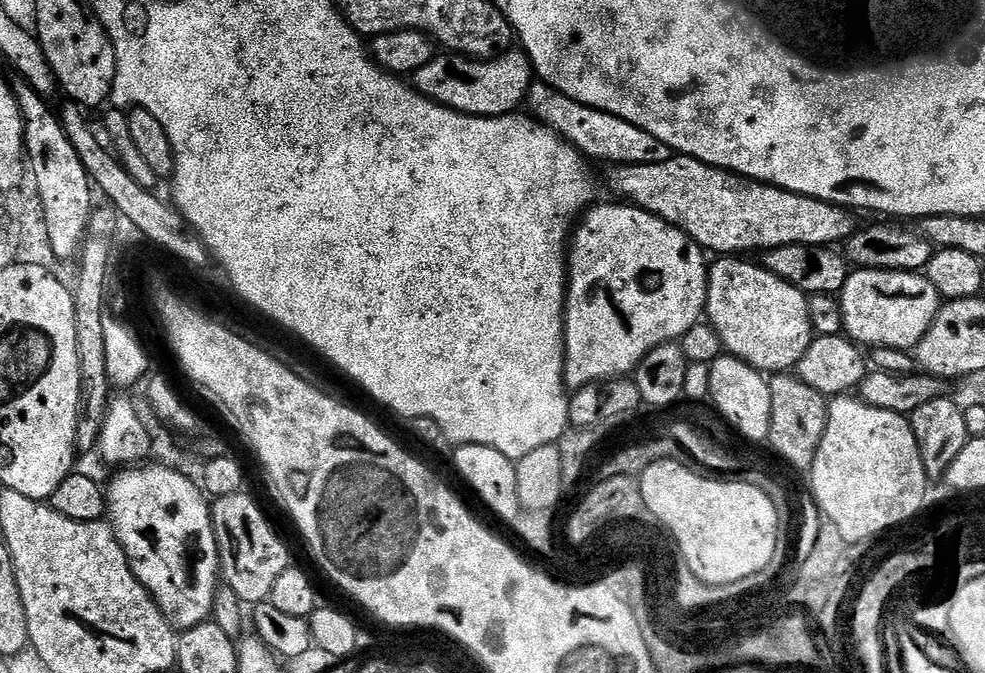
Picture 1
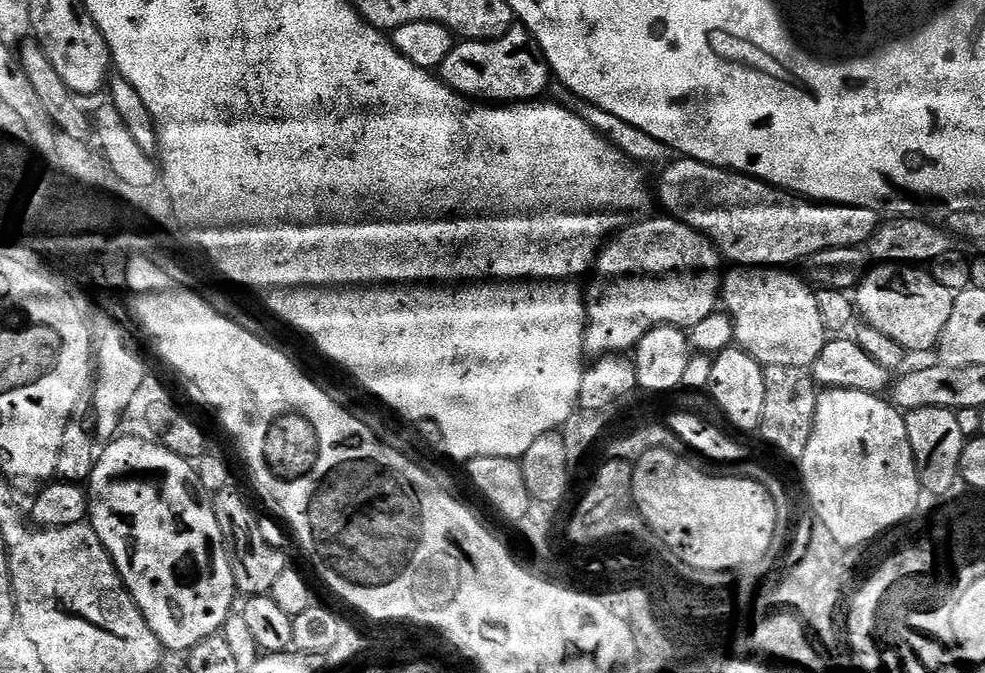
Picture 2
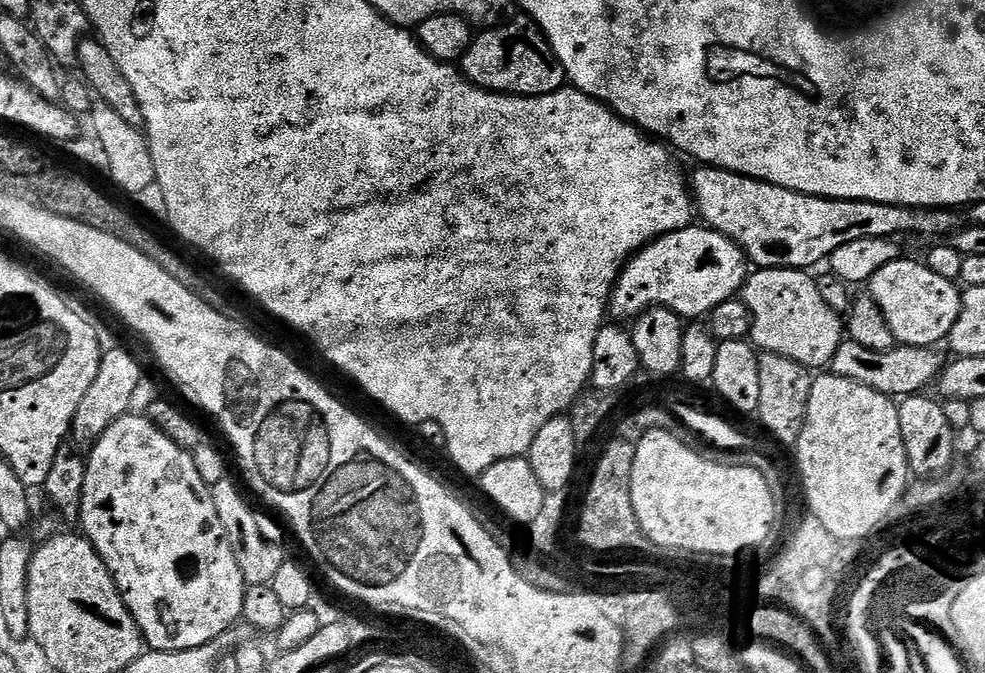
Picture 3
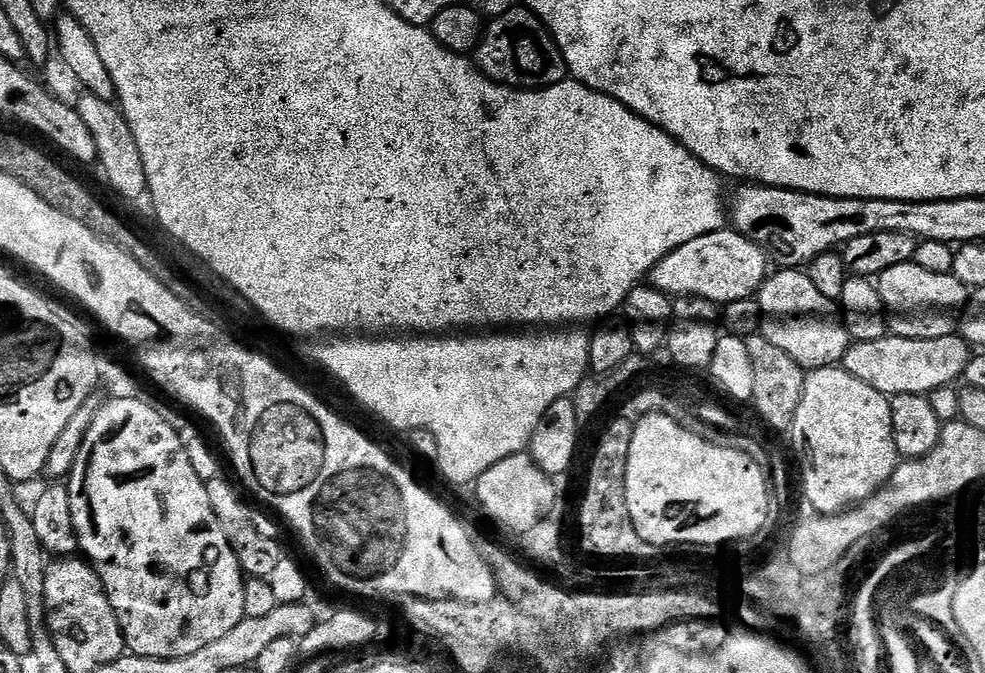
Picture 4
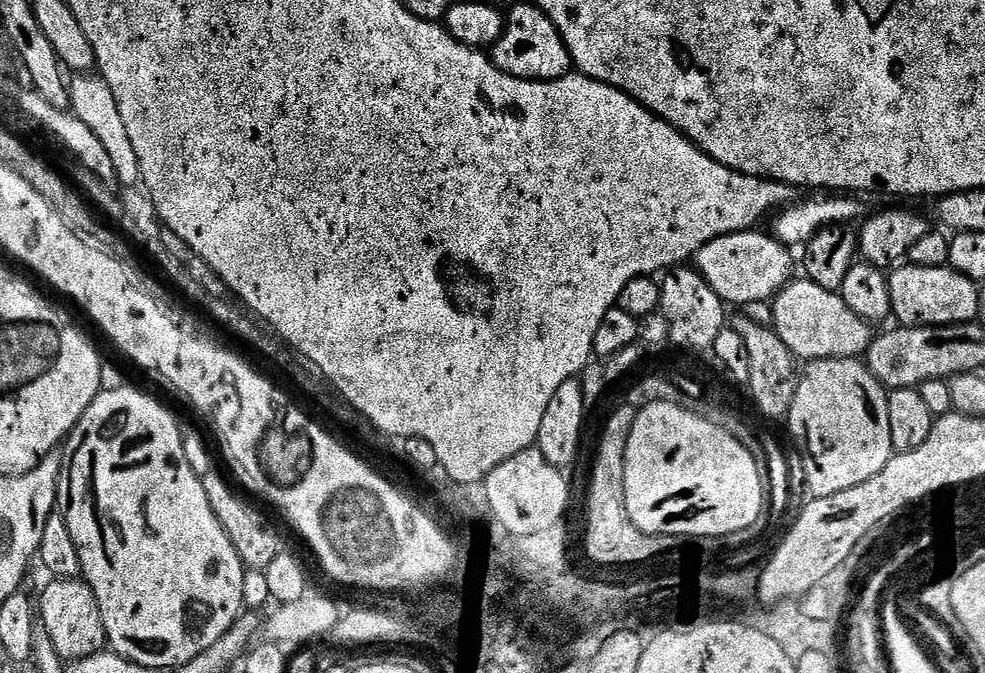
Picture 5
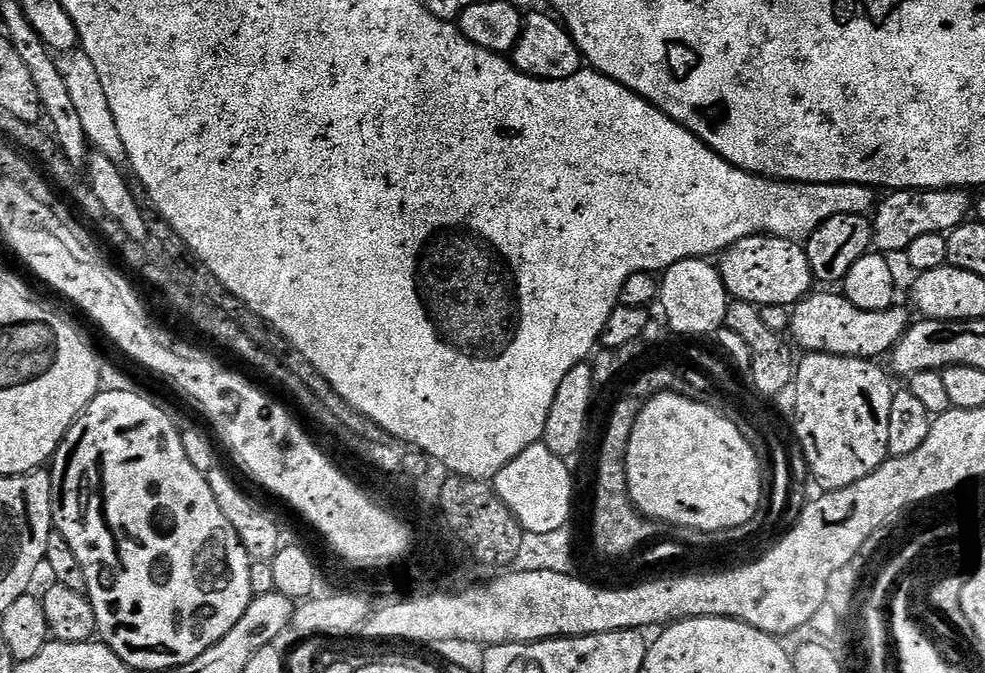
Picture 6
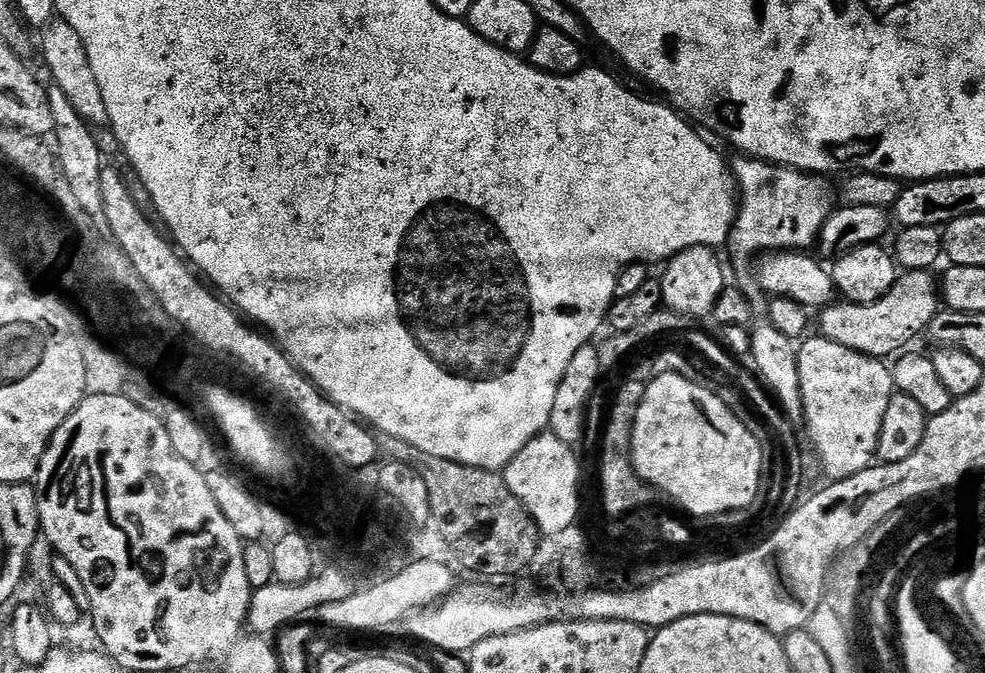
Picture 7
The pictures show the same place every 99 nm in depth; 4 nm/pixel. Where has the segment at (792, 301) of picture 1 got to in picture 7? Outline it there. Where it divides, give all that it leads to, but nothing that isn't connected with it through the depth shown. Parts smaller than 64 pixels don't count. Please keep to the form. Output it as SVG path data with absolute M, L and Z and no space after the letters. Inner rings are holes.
M905 271L897 279L896 285L889 290L878 302L873 304L850 304L847 302L833 302L819 313L819 335L824 336L830 342L838 342L838 346L846 346L855 352L861 352L867 356L877 358L895 357L903 353L909 347L911 340L918 336L923 337L928 331L930 322L942 308L942 296L938 291L938 280L932 277L931 271L909 272Z

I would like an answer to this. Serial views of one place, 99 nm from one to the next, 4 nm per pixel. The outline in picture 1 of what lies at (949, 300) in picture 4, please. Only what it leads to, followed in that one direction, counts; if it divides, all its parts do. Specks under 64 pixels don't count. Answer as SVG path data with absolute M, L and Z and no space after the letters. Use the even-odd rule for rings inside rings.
M868 269L849 271L846 282L838 293L838 299L844 323L843 335L865 349L897 348L900 352L906 351L907 348L908 351L915 349L916 345L922 342L926 330L930 330L942 307L942 297L934 290L927 275L915 272L882 272Z

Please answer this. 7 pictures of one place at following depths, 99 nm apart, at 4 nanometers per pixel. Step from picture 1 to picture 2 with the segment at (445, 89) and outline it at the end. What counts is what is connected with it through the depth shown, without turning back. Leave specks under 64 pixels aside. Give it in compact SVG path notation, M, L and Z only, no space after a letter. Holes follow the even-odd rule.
M514 26L497 40L468 40L457 43L446 54L446 62L438 70L439 79L447 88L473 102L487 102L492 106L507 106L532 102L548 88L550 69L540 55L531 32Z

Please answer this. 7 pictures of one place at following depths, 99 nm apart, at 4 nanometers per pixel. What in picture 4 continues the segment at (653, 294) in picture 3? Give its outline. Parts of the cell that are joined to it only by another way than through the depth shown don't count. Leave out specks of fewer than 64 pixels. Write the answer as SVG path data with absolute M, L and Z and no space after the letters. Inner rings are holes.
M721 230L706 234L702 238L694 238L694 242L686 242L686 246L678 246L678 250L674 250L656 264L650 273L650 280L660 292L667 292L673 298L697 296L717 306L723 306L738 302L742 298L755 297L769 275L770 261L761 248L754 246L754 242L750 242L740 232Z

